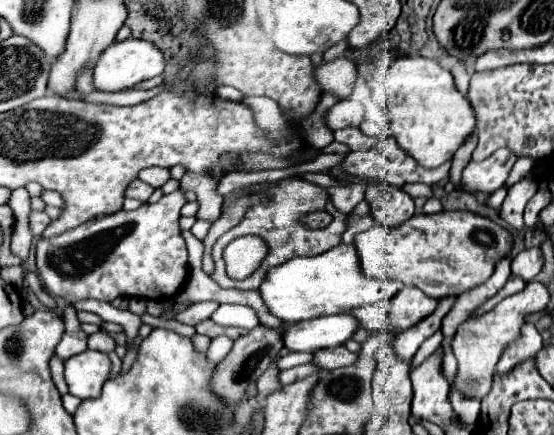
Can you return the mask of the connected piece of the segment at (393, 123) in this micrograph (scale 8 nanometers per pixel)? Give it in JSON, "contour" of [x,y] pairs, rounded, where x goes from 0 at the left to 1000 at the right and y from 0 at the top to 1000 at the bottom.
{"contour":[[[686,120],[671,140],[670,161],[662,170],[644,170],[637,205],[641,211],[626,230],[641,230],[655,244],[657,267],[662,267],[666,244],[684,244],[691,253],[691,267],[699,267],[699,303],[695,313],[684,313],[684,322],[713,313],[720,336],[749,368],[756,368],[771,386],[785,386],[800,377],[803,368],[814,368],[821,345],[832,336],[832,326],[857,299],[857,267],[850,257],[847,230],[825,211],[818,193],[818,175],[807,156],[800,156],[789,138],[774,138],[764,129],[713,129],[713,133],[688,133]]]}

